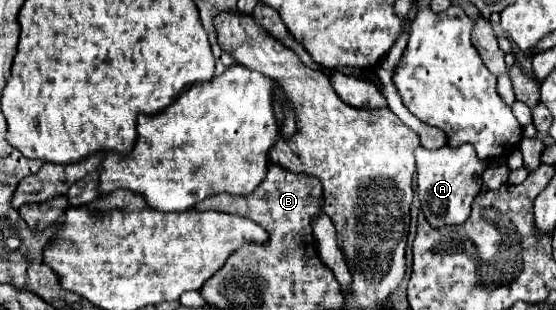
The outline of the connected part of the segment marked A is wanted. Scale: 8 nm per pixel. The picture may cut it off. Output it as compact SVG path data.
M461 145L459 149L441 147L437 151L429 151L423 147L415 149L417 159L417 185L419 185L419 199L421 211L427 223L433 229L443 225L461 225L471 215L471 203L475 195L481 191L483 185L483 171L491 167L489 161L479 161L475 157L475 149L471 145Z

